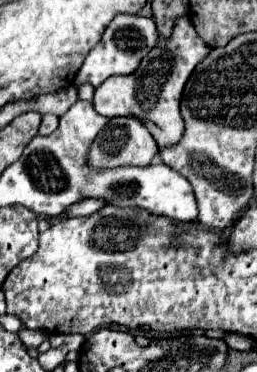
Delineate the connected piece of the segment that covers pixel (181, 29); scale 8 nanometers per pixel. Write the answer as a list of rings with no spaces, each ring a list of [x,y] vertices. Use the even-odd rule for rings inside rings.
[[[187,16],[177,20],[177,26],[173,28],[173,34],[169,40],[161,38],[159,44],[143,58],[141,66],[135,70],[135,74],[129,76],[113,76],[105,80],[97,90],[93,98],[93,108],[97,114],[103,116],[135,116],[139,118],[147,130],[153,134],[159,150],[167,146],[175,146],[183,136],[183,118],[179,112],[179,102],[183,94],[183,86],[187,78],[191,76],[197,62],[201,62],[209,54],[209,46],[199,38],[193,24]]]

